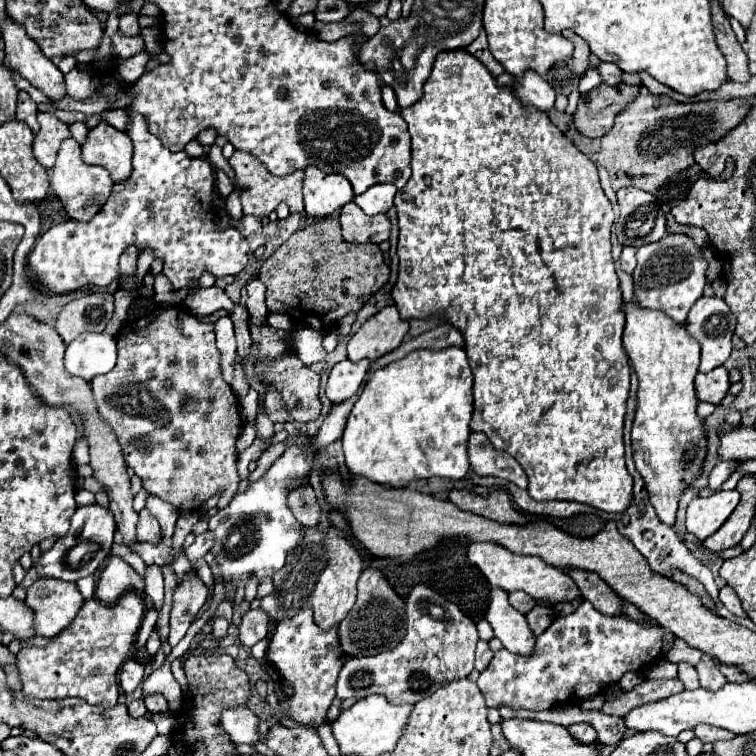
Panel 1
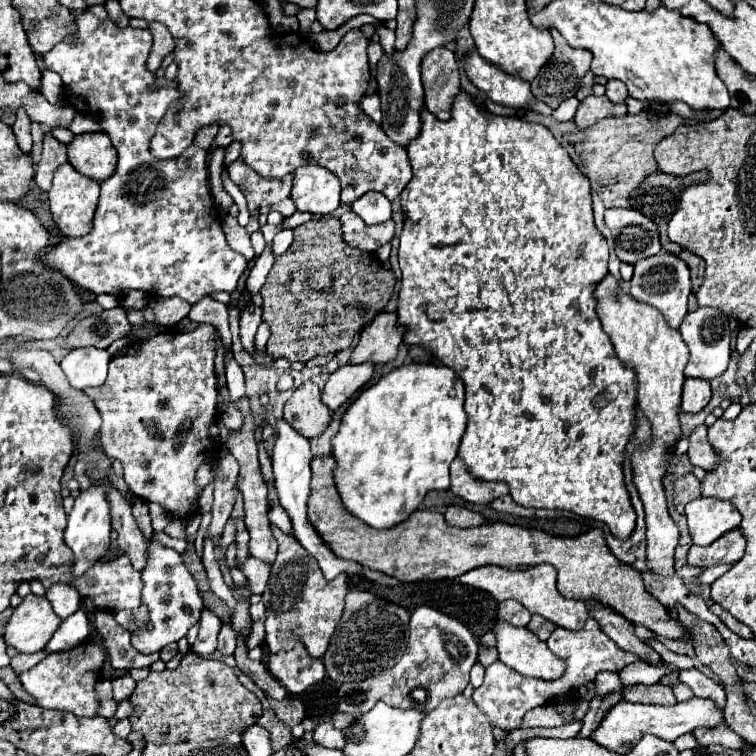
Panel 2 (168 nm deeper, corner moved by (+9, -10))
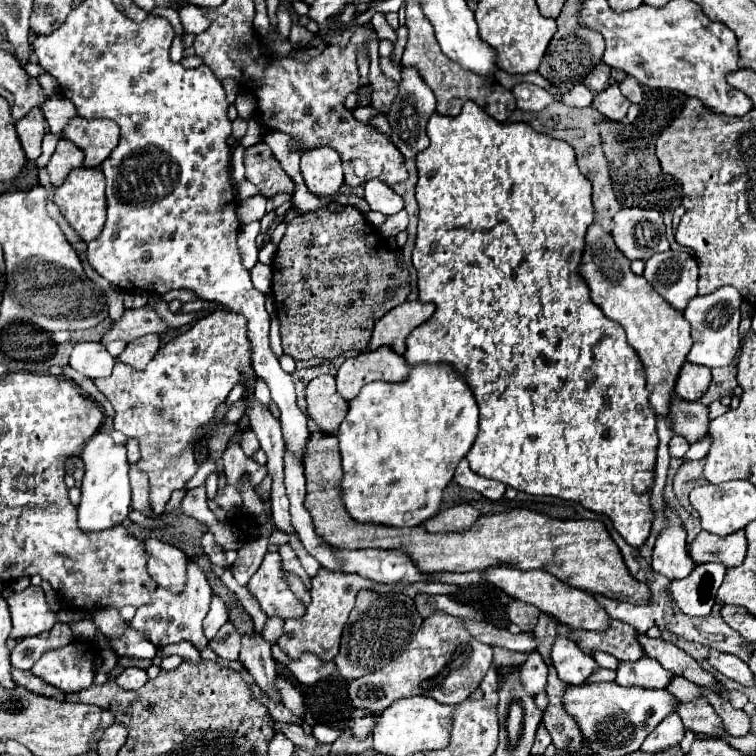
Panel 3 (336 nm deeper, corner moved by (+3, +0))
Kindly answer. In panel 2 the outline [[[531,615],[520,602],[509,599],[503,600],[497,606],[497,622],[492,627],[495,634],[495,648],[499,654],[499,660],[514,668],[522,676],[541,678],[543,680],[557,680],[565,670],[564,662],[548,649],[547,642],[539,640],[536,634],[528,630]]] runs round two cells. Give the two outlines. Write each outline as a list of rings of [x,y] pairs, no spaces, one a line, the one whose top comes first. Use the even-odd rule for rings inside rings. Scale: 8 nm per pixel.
[[[509,599],[498,603],[497,619],[504,620],[512,626],[527,627],[531,615],[520,602]]]
[[[497,619],[492,627],[495,634],[495,648],[499,654],[499,660],[514,668],[522,676],[541,678],[543,680],[557,680],[565,670],[564,662],[548,649],[547,642],[539,640],[536,634],[530,632],[527,627],[512,626],[512,624]]]

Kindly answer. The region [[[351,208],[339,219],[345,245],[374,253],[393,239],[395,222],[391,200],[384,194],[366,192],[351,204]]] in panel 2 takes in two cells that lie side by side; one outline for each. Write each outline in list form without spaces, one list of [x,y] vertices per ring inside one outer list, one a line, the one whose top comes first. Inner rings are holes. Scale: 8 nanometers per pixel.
[[[376,191],[366,192],[360,196],[356,202],[351,204],[351,208],[351,212],[355,212],[368,226],[383,224],[391,220],[393,215],[391,200]]]
[[[350,211],[340,216],[339,222],[345,245],[364,252],[376,252],[381,246],[388,244],[395,234],[393,219],[368,226],[355,212]]]

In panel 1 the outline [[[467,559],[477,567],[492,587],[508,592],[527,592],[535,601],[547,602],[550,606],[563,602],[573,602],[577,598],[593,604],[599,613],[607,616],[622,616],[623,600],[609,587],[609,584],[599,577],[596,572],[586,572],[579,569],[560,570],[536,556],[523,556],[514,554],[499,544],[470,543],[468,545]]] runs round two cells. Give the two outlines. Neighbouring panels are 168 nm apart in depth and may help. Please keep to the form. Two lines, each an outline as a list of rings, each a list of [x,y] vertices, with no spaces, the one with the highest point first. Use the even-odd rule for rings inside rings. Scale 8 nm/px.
[[[470,543],[468,545],[467,559],[477,567],[492,587],[508,592],[527,592],[535,601],[547,602],[550,606],[563,602],[573,602],[577,598],[583,599],[580,588],[571,579],[568,572],[560,570],[536,556],[523,556],[514,554],[499,544]]]
[[[579,569],[569,570],[569,576],[580,588],[583,600],[593,604],[599,613],[607,616],[622,616],[623,600],[609,587],[596,572]]]

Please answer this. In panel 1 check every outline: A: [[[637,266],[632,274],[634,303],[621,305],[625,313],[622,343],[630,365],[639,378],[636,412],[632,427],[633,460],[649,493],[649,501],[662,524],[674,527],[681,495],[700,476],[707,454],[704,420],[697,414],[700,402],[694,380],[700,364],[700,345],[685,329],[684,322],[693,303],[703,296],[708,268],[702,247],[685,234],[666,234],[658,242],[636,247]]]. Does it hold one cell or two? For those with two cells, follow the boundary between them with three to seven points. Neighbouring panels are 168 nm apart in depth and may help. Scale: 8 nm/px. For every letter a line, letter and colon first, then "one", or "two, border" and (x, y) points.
A: two, border (634, 302), (643, 307), (664, 311), (677, 323), (683, 324)

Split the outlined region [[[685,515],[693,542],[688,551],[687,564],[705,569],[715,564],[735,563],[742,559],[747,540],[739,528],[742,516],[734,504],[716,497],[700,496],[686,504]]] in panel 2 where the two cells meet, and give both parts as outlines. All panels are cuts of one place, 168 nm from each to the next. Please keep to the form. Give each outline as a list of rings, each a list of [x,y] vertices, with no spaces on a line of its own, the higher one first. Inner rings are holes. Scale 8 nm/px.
[[[700,496],[685,507],[693,545],[708,546],[722,534],[740,526],[742,516],[734,504],[716,497]]]
[[[738,527],[722,534],[708,546],[692,545],[686,561],[687,564],[702,569],[715,566],[715,564],[739,562],[743,557],[746,544],[747,540]]]

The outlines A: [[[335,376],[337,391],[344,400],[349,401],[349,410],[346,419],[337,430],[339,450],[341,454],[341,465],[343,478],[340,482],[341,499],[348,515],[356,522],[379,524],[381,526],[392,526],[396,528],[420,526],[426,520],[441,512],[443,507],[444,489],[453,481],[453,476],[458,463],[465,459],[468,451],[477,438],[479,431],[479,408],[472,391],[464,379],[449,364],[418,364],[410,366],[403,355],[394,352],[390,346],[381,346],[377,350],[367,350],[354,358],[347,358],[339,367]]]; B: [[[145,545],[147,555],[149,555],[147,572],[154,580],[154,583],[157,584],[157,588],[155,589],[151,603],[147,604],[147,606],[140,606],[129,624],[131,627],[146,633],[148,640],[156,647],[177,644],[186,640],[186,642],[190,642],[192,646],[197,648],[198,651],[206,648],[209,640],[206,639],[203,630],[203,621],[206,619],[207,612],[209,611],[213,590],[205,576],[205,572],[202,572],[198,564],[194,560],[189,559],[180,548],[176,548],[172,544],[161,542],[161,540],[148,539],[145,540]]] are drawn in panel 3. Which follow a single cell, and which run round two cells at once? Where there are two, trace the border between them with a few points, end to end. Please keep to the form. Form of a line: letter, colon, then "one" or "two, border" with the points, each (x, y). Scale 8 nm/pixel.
A: two, border (410, 366), (409, 374), (403, 381), (370, 381), (354, 397), (348, 400)
B: two, border (189, 559), (186, 565), (185, 586), (181, 592), (172, 592), (169, 589), (157, 587)

